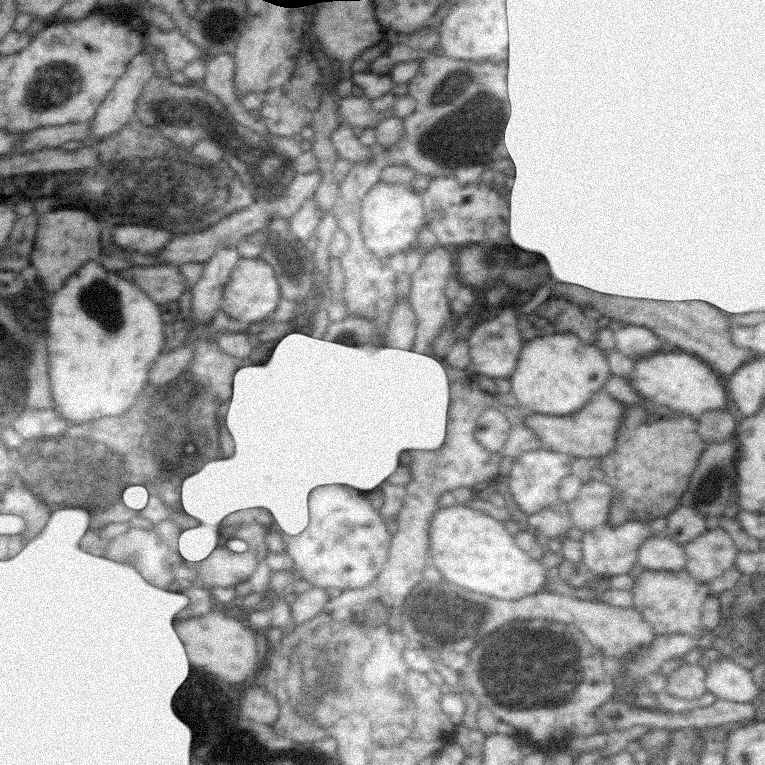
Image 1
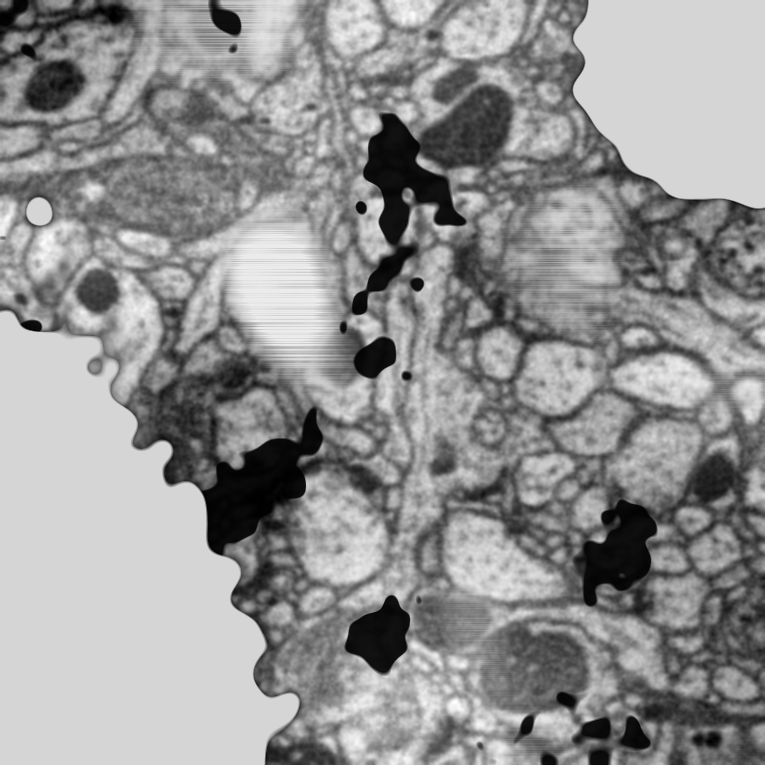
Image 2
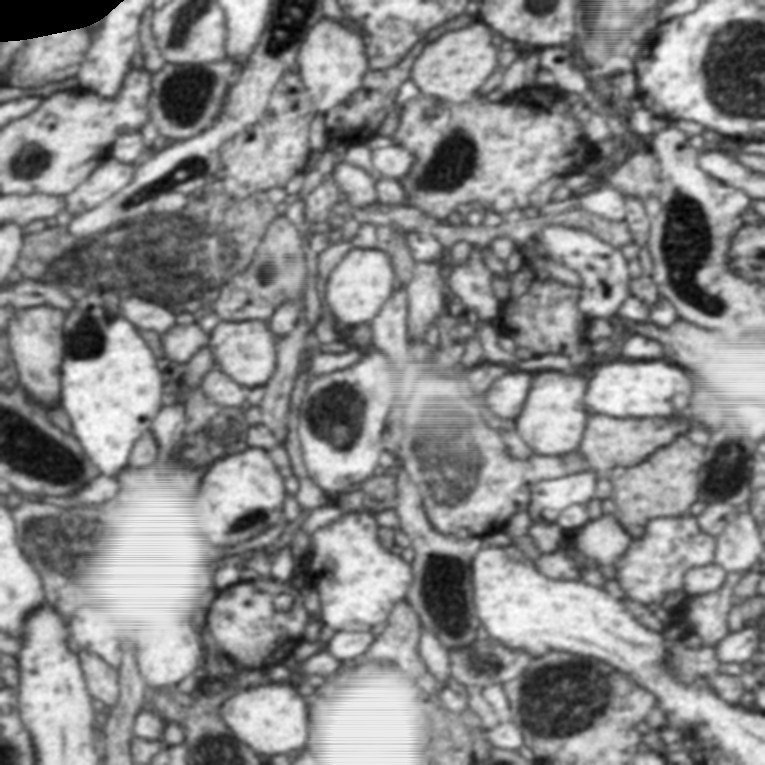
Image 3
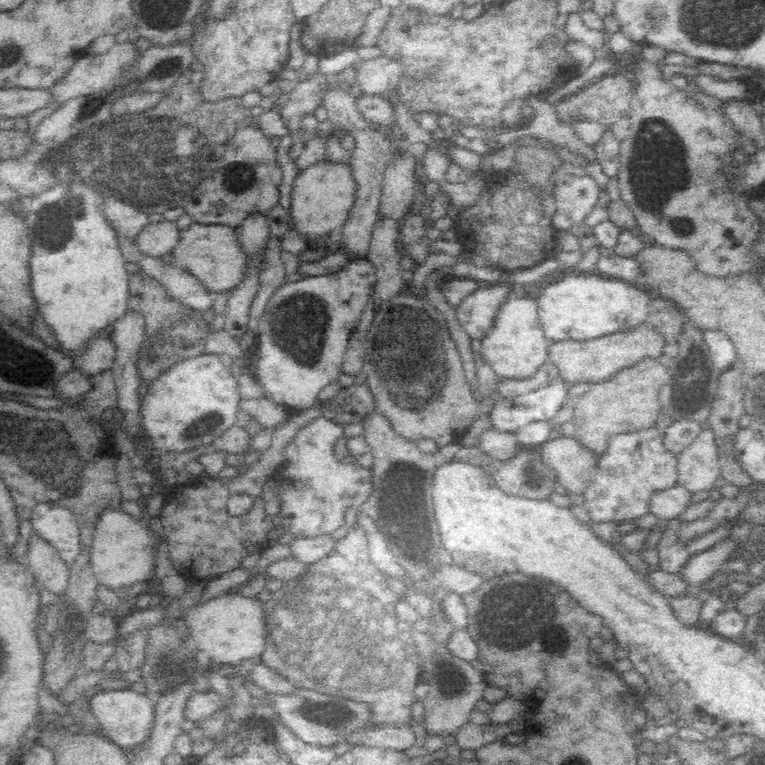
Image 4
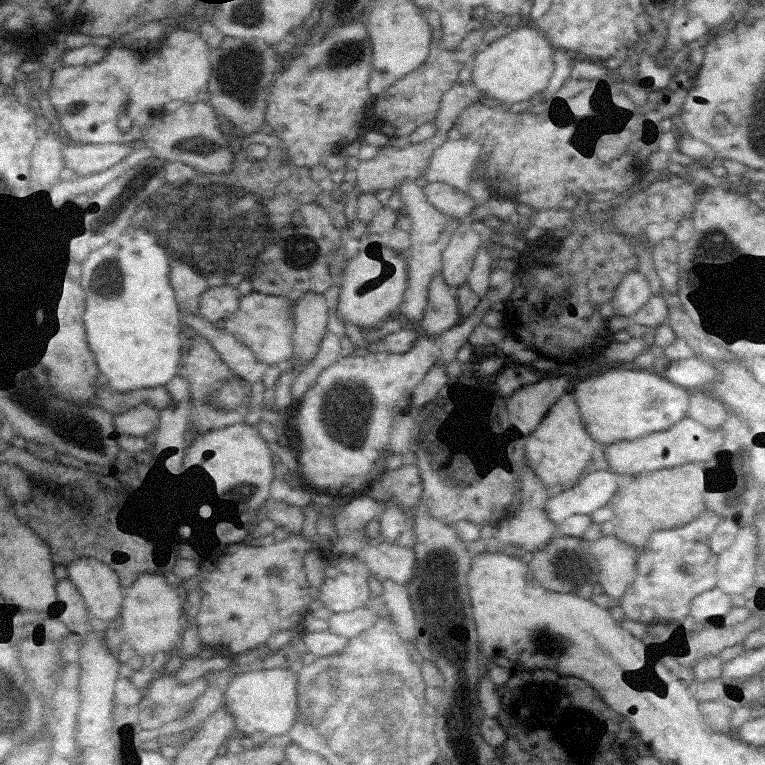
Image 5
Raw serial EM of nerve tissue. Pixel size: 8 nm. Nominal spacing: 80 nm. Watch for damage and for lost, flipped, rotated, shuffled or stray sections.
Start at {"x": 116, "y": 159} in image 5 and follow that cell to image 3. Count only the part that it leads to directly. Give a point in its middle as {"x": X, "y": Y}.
{"x": 24, "y": 209}

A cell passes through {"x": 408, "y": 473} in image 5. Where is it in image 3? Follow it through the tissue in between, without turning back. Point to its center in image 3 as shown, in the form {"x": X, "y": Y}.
{"x": 381, "y": 494}

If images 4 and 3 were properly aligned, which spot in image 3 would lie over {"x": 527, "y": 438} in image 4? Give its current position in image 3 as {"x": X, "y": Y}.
{"x": 568, "y": 523}

